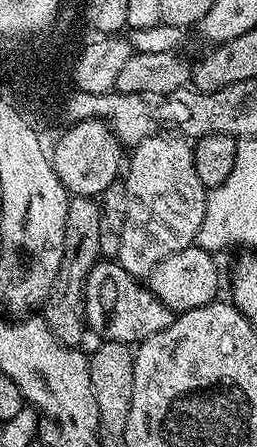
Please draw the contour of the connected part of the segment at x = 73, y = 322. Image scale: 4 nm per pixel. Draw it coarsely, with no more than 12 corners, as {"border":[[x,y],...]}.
{"border":[[99,200],[68,205],[60,273],[40,314],[65,347],[88,335],[99,262]]}

